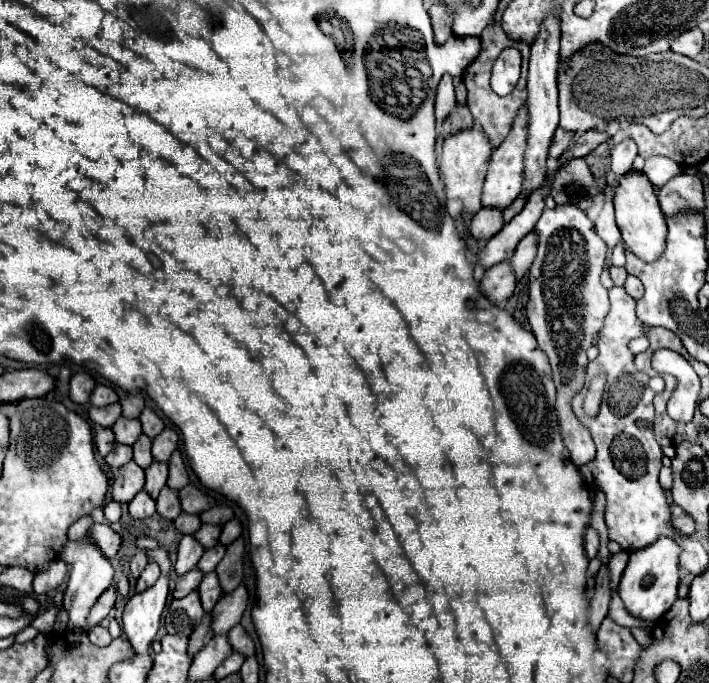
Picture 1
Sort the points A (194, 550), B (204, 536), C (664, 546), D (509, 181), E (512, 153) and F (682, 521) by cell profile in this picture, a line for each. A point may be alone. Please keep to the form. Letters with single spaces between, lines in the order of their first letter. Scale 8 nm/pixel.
A
B
C
D E
F

